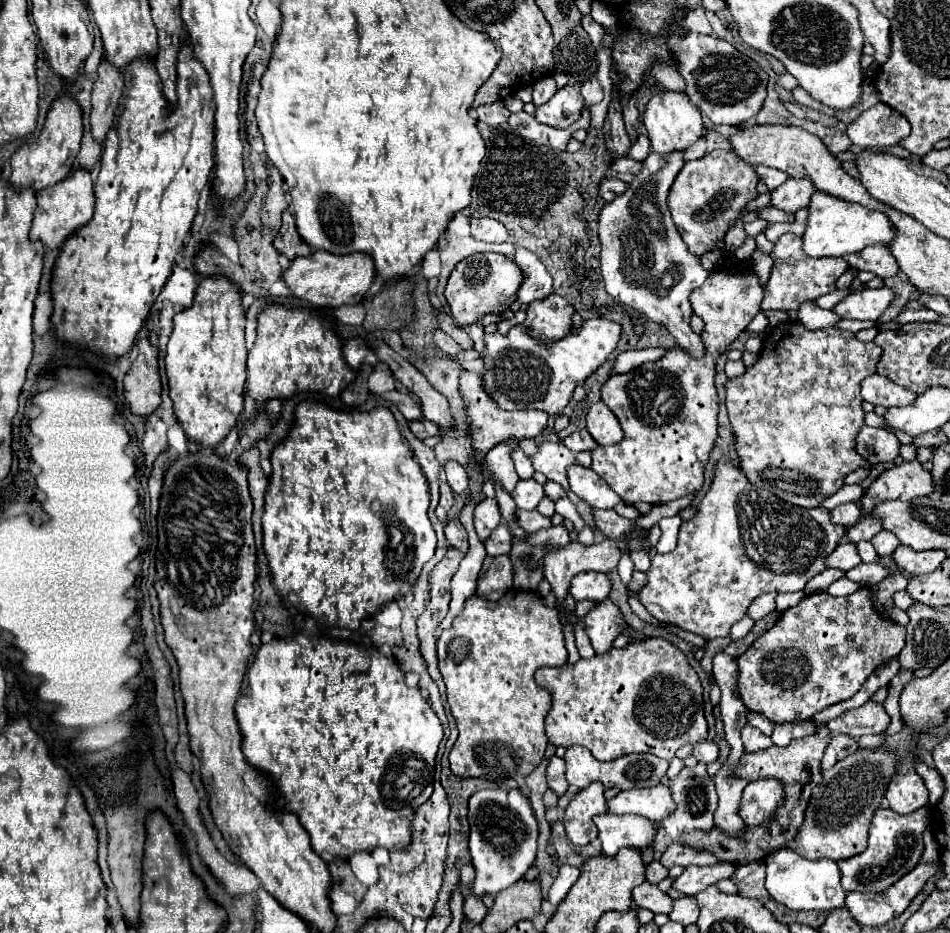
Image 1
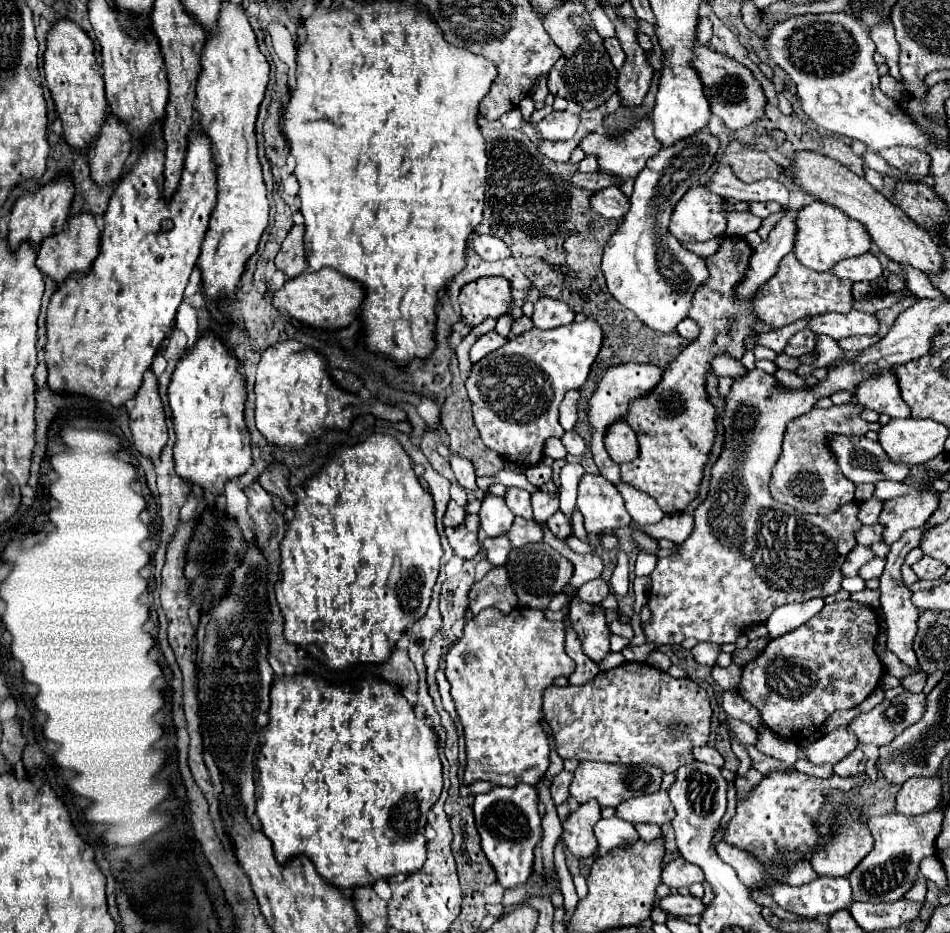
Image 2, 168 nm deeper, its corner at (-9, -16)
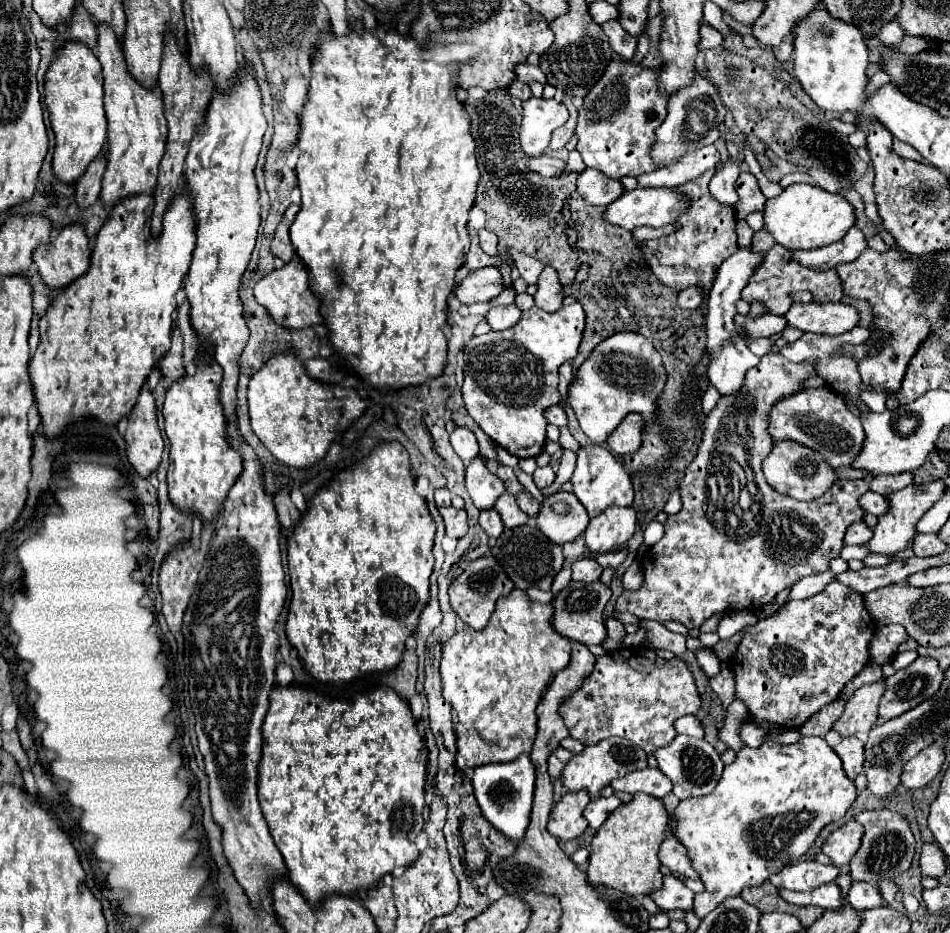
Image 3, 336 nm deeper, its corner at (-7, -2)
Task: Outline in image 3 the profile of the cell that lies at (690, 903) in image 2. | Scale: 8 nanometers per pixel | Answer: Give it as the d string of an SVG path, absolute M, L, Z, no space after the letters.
M665 876L663 878L663 888L657 890L651 898L661 910L691 910L693 906L693 890L685 886L683 880L675 876Z

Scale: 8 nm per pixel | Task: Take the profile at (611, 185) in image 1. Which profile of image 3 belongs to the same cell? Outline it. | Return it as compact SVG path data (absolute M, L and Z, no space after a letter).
M585 168L577 178L577 192L589 204L609 206L625 192L625 188L619 180L611 180L605 174L601 174L599 170Z

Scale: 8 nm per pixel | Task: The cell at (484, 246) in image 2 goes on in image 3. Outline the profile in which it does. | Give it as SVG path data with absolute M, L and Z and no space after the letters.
M481 228L479 230L479 242L481 242L481 248L483 248L483 252L485 254L497 254L497 236L495 236L495 232L491 232L491 230L487 230L487 228Z

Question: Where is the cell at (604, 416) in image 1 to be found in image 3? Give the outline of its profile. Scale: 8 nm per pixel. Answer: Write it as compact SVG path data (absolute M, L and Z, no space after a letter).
M627 414L623 422L607 438L607 448L613 454L633 454L641 446L641 414Z

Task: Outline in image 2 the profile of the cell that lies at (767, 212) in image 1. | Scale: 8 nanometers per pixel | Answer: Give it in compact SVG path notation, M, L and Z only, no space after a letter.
M727 210L727 234L729 236L745 236L753 230L759 230L761 218L753 216L751 212L735 212Z

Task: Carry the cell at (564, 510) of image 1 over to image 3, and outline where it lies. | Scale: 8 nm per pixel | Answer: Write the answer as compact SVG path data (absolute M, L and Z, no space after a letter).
M565 428L565 430L561 430L561 438L559 438L559 444L561 444L561 448L563 450L573 450L573 452L577 452L581 446L577 444L577 440L569 434L569 430Z

